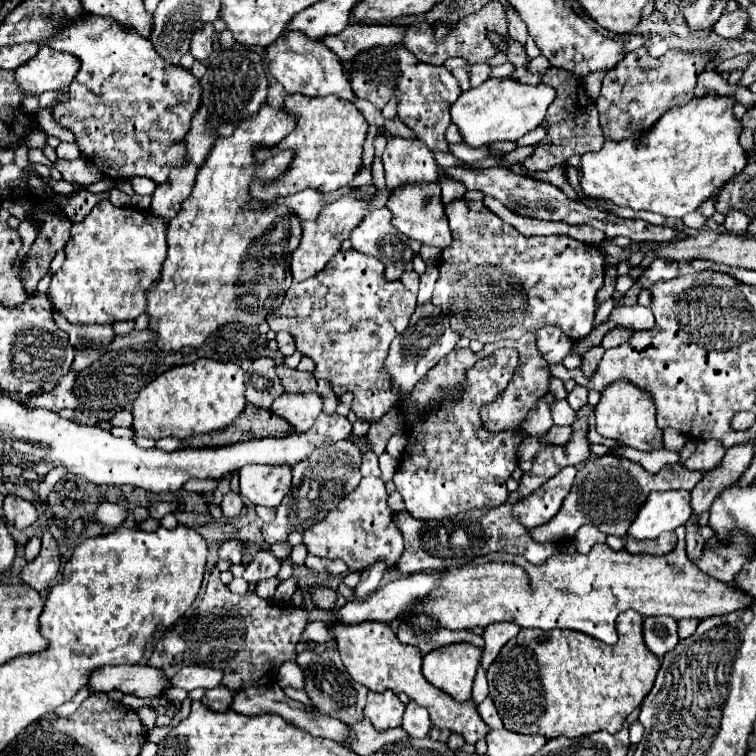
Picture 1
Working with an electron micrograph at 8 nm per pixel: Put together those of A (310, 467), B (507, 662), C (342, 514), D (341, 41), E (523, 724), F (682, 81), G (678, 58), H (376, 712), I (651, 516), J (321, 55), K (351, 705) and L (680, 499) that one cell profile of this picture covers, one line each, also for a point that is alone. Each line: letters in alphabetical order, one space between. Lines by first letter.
A
B E
C
D
F G
H
I L
J
K

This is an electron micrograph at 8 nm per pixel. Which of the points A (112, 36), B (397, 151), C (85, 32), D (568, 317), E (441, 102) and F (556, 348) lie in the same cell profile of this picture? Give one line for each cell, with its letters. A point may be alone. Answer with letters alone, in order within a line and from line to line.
A C
B
D
E
F

